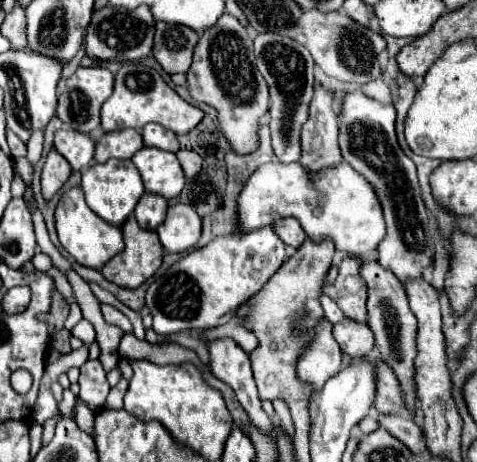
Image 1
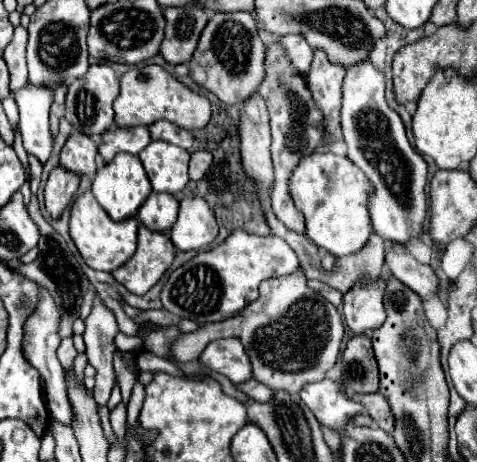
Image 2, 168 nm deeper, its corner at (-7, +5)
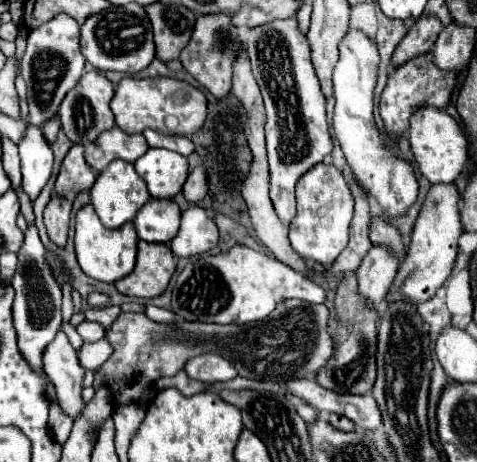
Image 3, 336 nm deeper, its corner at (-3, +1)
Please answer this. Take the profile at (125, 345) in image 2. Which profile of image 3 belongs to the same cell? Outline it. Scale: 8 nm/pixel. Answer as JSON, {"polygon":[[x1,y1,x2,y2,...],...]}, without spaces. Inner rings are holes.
{"polygon":[[102,338,98,342,84,342,78,350,78,360,84,370,98,370,112,354,112,346]]}

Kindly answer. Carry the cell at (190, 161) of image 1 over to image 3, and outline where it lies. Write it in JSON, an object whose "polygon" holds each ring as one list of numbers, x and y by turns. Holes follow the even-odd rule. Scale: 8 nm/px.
{"polygon":[[202,166,194,168,184,184,184,198,190,202,190,204,196,204,200,202,208,192,208,178,206,178,206,170]]}

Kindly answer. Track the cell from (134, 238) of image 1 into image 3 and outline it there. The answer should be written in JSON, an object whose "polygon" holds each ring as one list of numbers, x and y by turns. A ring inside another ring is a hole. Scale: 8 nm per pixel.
{"polygon":[[138,242,138,258,132,274,116,282,118,292,134,298,156,298,168,288,176,260,166,244]]}

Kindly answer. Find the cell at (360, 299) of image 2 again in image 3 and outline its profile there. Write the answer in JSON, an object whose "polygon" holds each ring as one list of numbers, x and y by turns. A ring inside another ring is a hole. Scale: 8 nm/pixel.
{"polygon":[[372,246,370,252,364,256,356,274,360,294,364,294,372,306,378,306,384,300,398,272,398,264,400,258,384,246]]}

